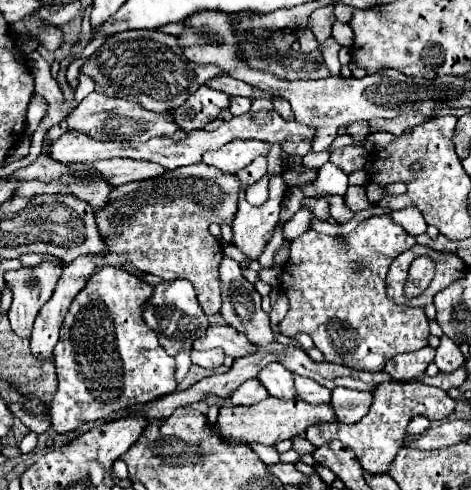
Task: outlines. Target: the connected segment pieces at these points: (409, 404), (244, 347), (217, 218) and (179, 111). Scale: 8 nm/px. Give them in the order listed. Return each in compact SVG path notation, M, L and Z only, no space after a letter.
M382 382L380 388L374 390L372 406L368 414L352 424L346 426L342 422L326 422L324 426L310 426L306 430L306 440L314 446L324 446L332 440L340 440L352 448L368 474L386 474L392 458L396 458L398 450L404 446L406 426L414 416L426 416L428 420L442 420L454 412L454 400L436 386L426 386L422 382Z
M210 326L206 336L194 342L194 350L210 350L210 348L222 348L228 356L248 356L258 352L258 346L250 344L244 334L234 330L232 326Z
M204 162L168 170L168 174L162 174L160 178L118 186L110 194L106 208L96 212L100 234L110 252L106 256L80 256L64 266L62 278L58 280L52 298L44 304L34 322L30 352L40 360L52 356L64 314L68 312L72 298L86 286L86 276L90 276L92 270L100 266L132 264L144 272L160 276L162 280L190 280L198 292L202 310L208 316L218 314L222 306L222 282L218 276L222 248L220 242L208 232L208 226L212 222L220 226L232 226L238 192L240 180L234 174L216 170Z
M200 86L182 106L172 110L172 114L182 130L200 130L208 122L216 120L224 108L228 108L230 98L232 96L224 92L216 92L208 86Z

